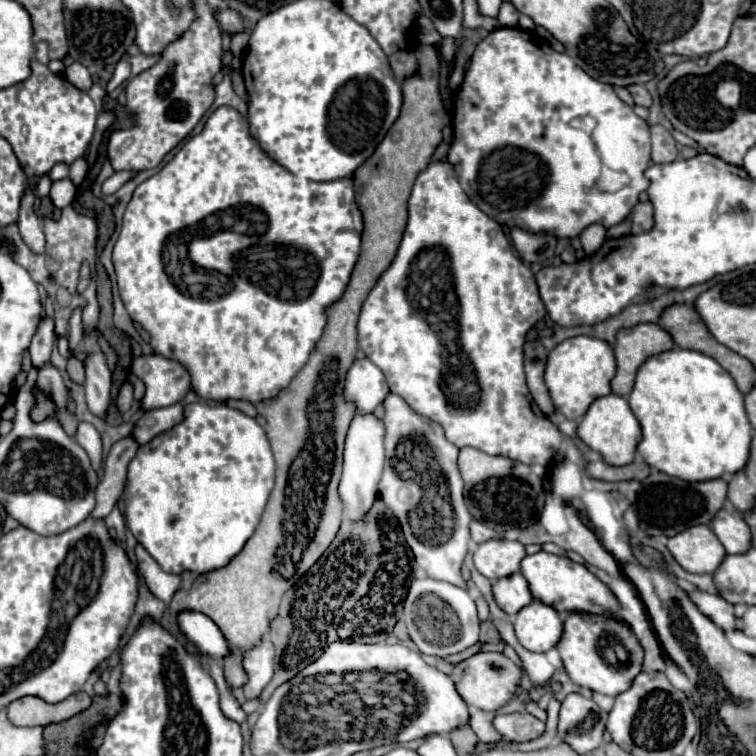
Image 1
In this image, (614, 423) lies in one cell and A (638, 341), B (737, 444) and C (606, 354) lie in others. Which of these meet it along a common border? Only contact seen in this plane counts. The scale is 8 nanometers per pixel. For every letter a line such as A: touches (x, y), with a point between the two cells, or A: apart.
A: touches (619, 394)
B: touches (639, 424)
C: touches (591, 404)

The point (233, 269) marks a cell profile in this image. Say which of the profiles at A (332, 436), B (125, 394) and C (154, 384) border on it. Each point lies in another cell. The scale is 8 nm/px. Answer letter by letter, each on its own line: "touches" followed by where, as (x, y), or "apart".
A: touches (334, 302)
B: apart
C: touches (180, 363)

